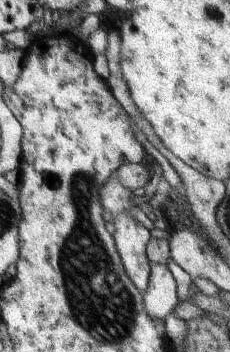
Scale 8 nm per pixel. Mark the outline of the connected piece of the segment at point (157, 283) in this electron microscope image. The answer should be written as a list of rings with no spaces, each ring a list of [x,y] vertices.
[[[151,264],[148,288],[142,294],[146,314],[156,322],[166,322],[166,316],[174,312],[178,301],[176,280],[164,264]]]

